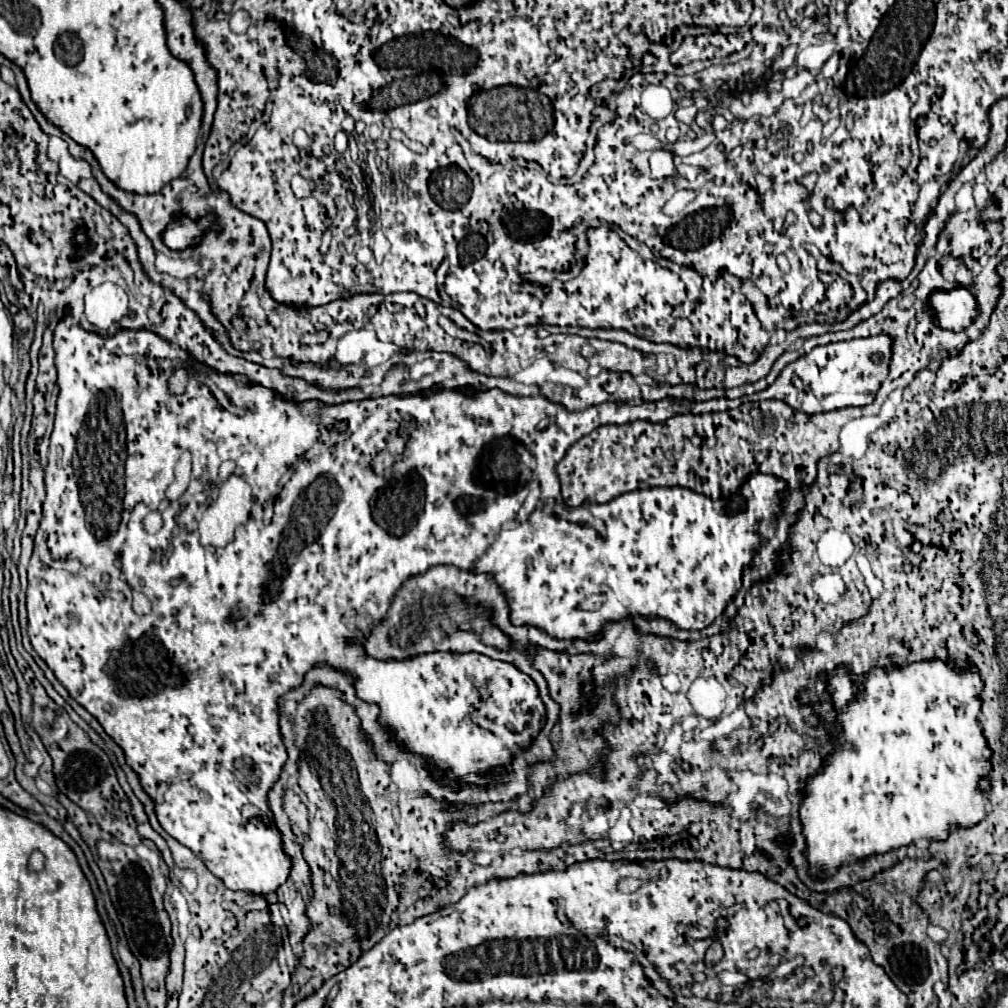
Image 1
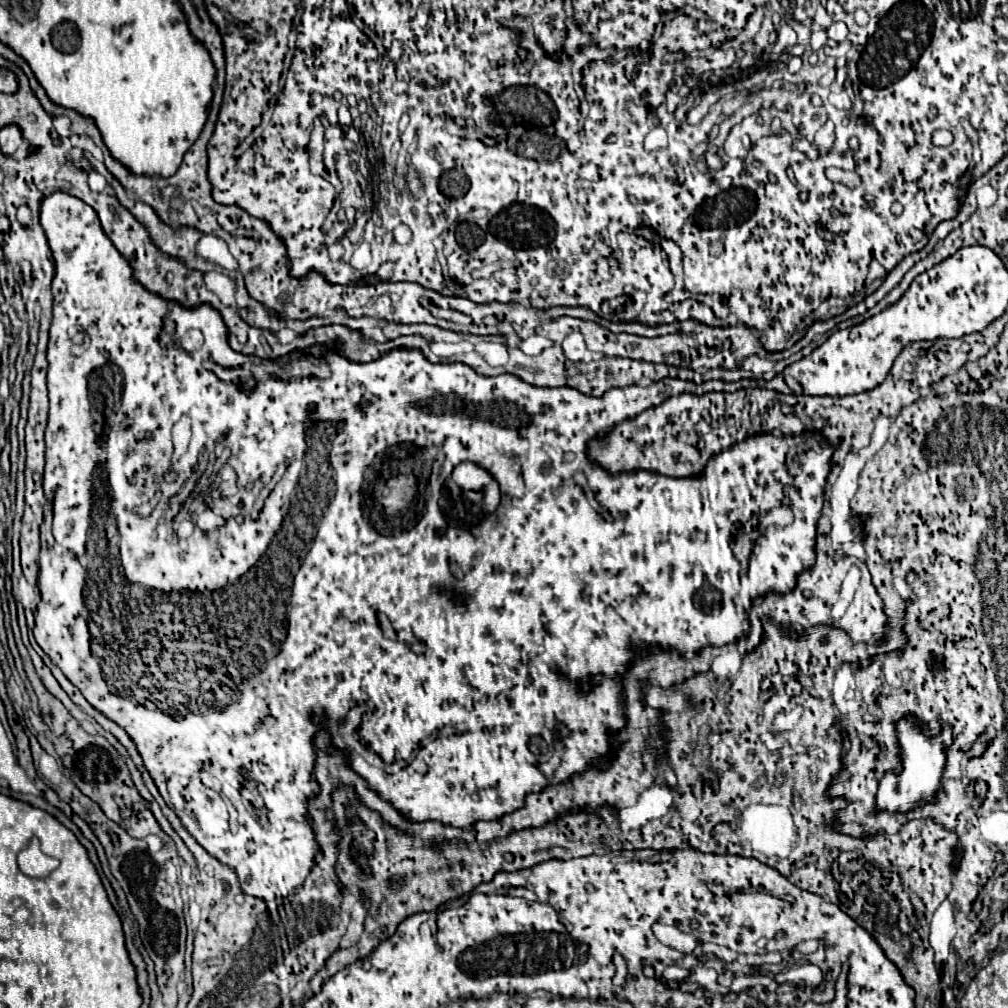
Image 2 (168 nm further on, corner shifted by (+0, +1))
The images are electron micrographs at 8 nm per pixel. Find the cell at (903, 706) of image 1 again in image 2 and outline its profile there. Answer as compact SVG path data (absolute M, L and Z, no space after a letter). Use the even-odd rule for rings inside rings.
M907 716L901 722L897 722L897 738L899 738L899 746L903 750L903 756L901 756L903 772L901 772L901 776L893 776L891 772L887 772L883 776L879 790L877 790L877 810L907 812L907 810L919 806L919 802L935 800L935 790L939 788L941 770L945 766L945 748L951 744L951 730L943 730L935 738L927 738L921 734L915 720L911 716Z

